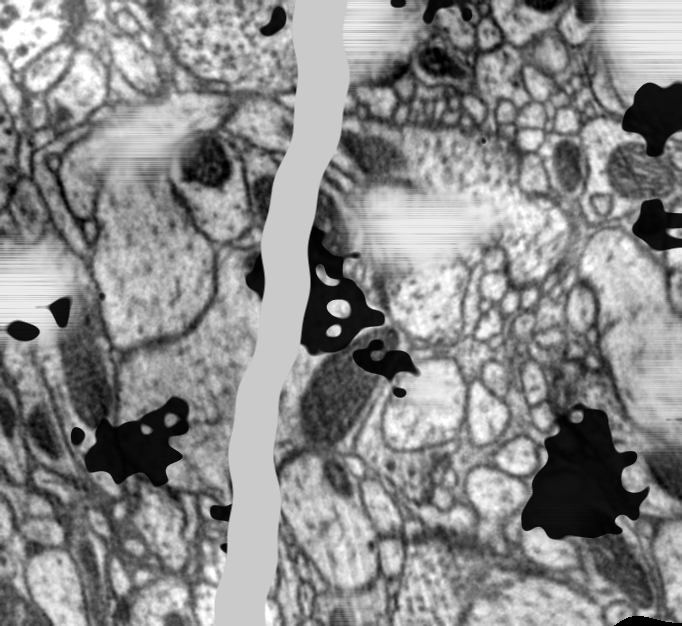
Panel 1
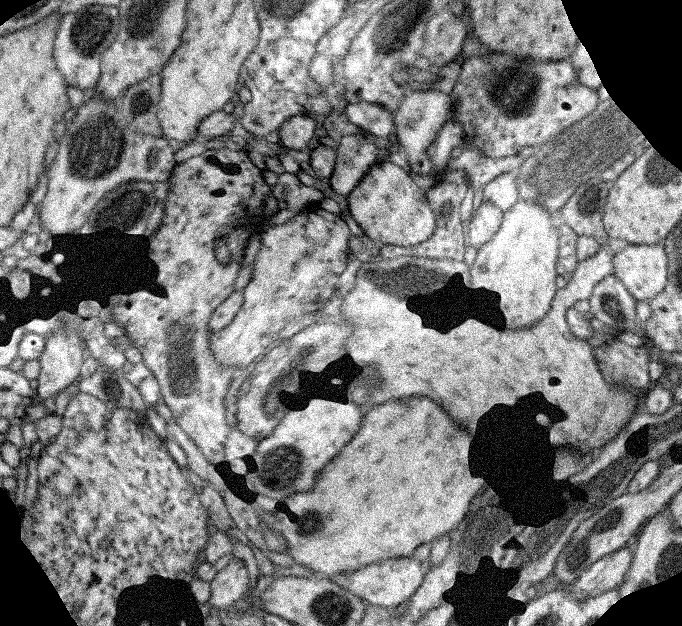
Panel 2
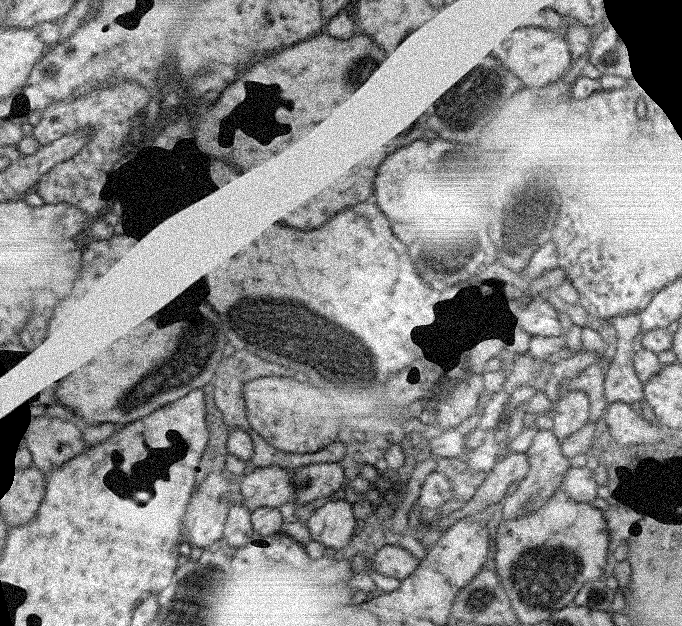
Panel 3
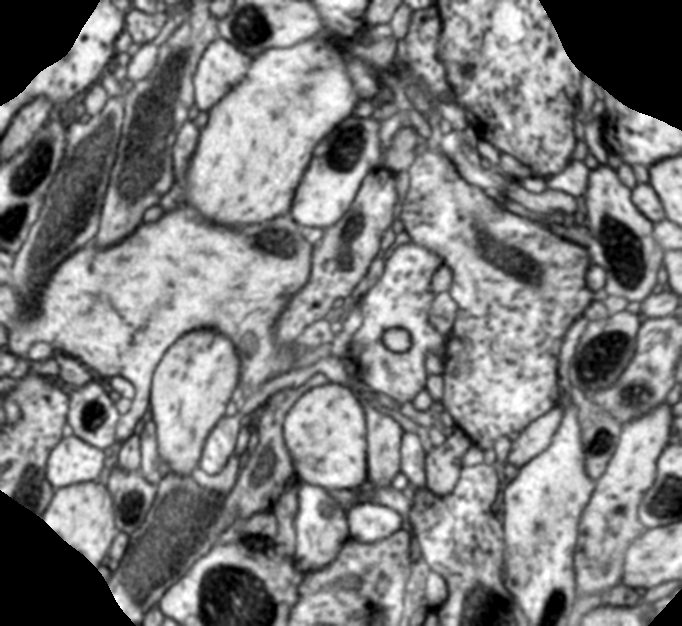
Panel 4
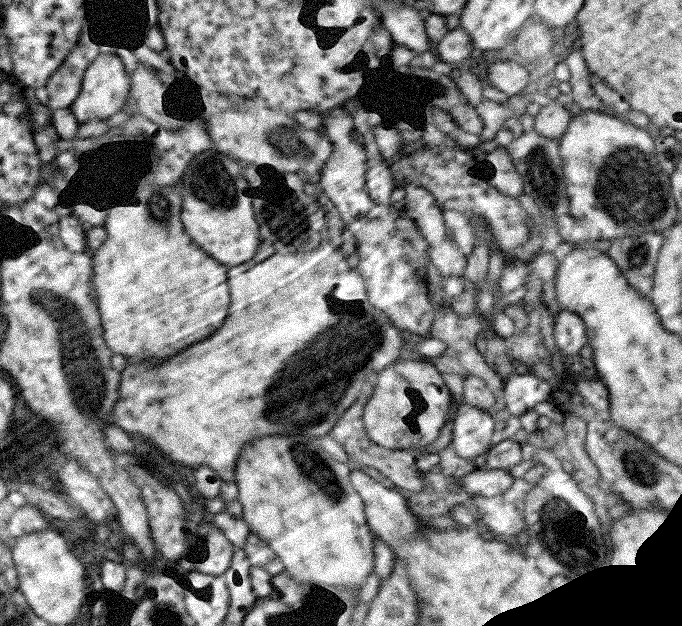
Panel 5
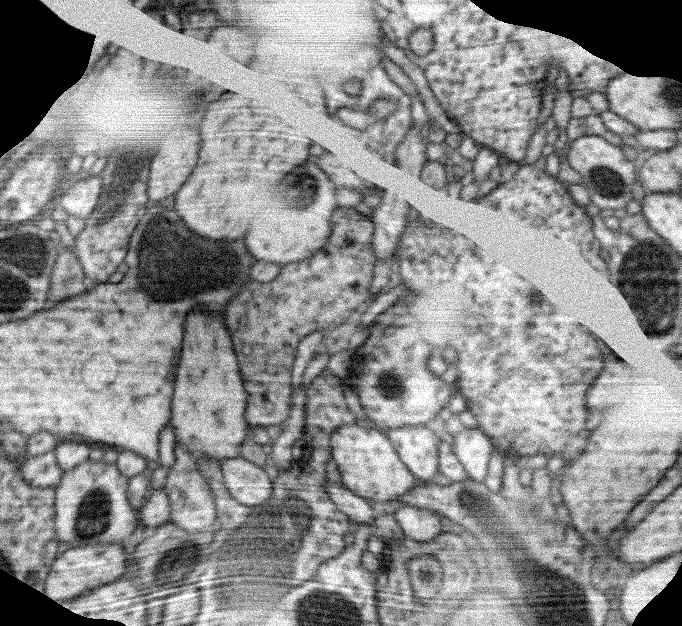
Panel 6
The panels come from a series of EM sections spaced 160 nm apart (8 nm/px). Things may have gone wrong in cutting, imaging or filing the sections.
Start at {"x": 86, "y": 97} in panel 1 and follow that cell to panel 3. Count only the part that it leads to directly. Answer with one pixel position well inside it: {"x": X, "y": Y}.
{"x": 539, "y": 56}

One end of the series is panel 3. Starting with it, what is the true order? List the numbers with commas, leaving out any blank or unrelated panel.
3, 5, 1, 2, 4, 6

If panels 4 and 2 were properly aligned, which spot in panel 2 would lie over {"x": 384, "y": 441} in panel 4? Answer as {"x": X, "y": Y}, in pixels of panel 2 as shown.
{"x": 341, "y": 173}

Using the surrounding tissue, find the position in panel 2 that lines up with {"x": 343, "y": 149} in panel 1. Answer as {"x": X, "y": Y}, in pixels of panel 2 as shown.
{"x": 204, "y": 420}

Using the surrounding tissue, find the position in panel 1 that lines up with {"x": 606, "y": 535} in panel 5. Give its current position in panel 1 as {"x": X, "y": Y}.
{"x": 655, "y": 556}

